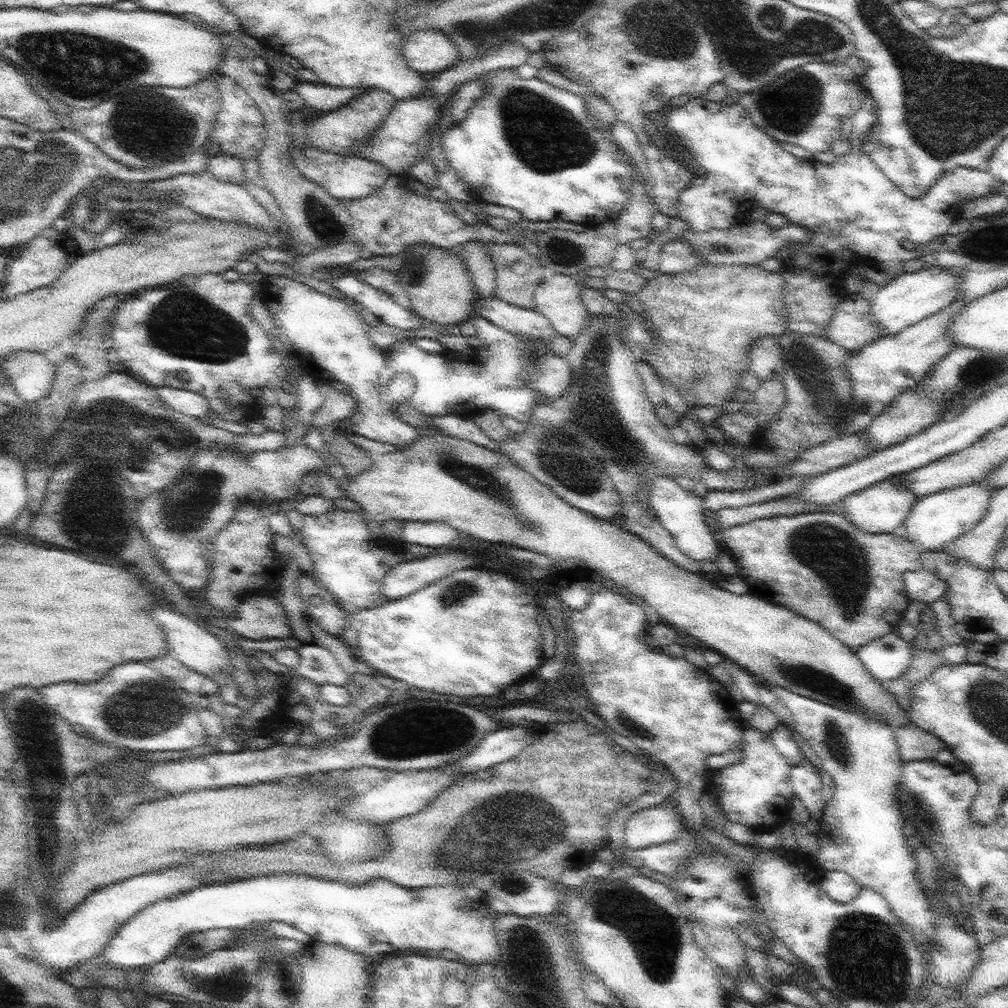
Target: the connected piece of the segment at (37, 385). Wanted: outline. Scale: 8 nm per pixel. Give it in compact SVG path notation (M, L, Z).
M18 351L13 355L2 362L4 375L28 404L38 404L52 390L56 366L43 352Z

